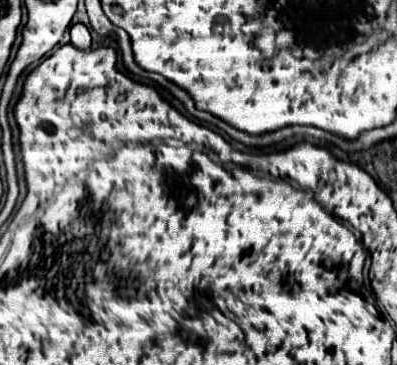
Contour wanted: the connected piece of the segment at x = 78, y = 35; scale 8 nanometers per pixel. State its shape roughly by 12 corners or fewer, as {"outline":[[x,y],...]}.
{"outline":[[83,23],[71,27],[71,45],[89,51],[91,35]]}

